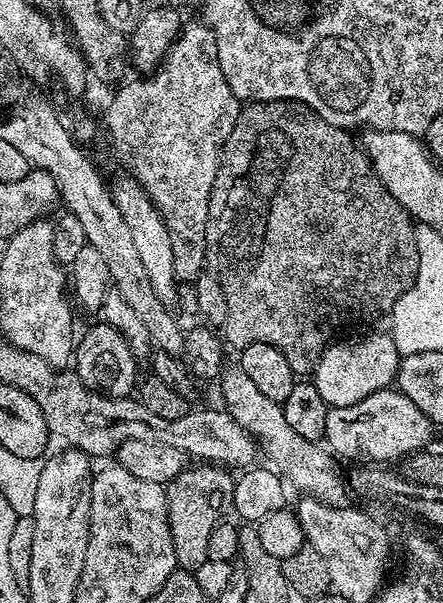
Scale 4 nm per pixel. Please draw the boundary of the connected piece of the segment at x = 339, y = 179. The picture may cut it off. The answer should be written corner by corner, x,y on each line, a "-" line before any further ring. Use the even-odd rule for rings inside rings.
279,101
277,103
255,103
247,102
245,106
238,112
238,120
232,129
232,133
228,137
228,141
222,146
222,156
220,157
220,165
216,169
216,181
212,185
212,197
208,205
208,225
206,226
206,262
209,270
217,276
220,288
224,291
225,300
228,303
227,321
224,326
224,335
227,340
231,339
238,349
252,345
253,343
263,343
264,345
272,345
276,349
280,349
280,353
284,353
284,357
288,357
288,365
292,365
295,376
306,377
313,372
314,366
318,364
318,358
321,357
323,351
329,346
332,333
340,328
344,321
348,319
370,319
373,315
382,315
393,312
396,301
406,290
414,283
414,278
418,272
418,233
416,230
415,220
410,218
410,214
404,209
404,205
400,205
400,201
396,201
396,197
392,197
392,193
388,193
388,189
380,181
378,174
374,172
374,167
370,163
370,158
366,156
366,152
353,139
349,130
341,127
333,127
328,121
324,121
319,115
314,114
309,107
304,107
300,103
293,101

